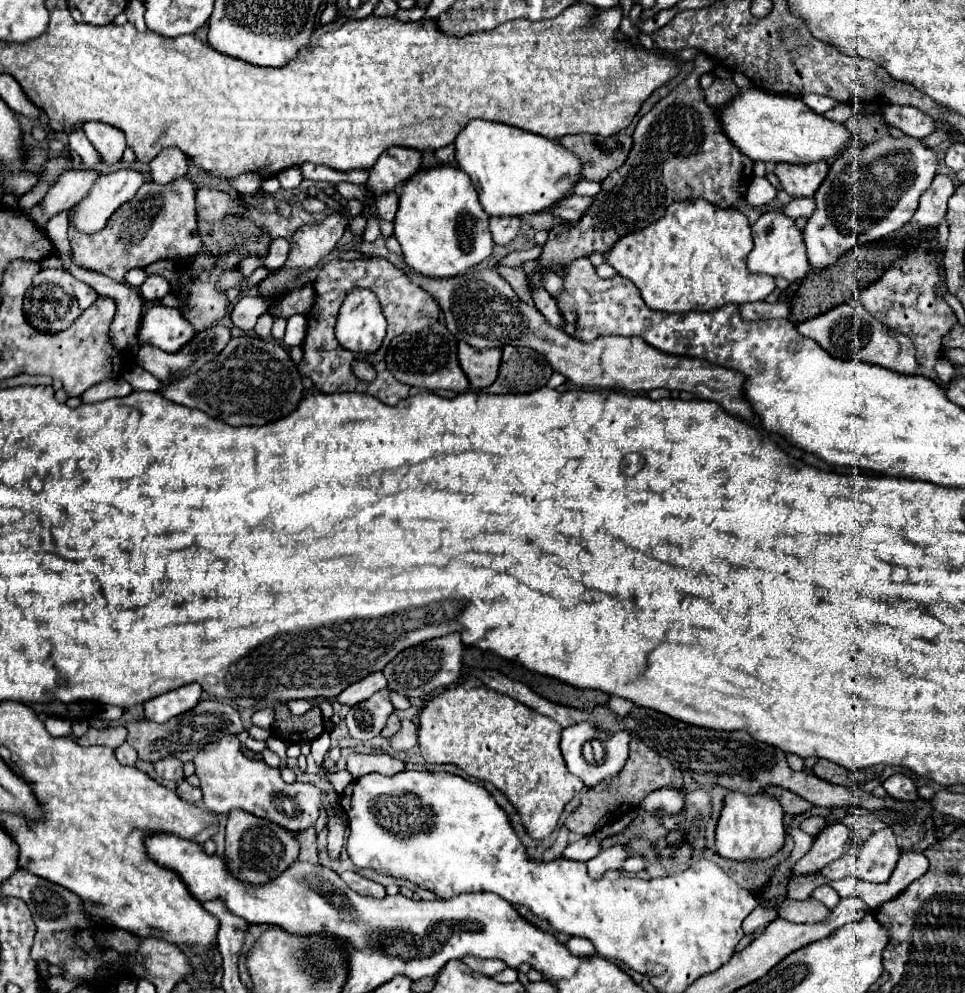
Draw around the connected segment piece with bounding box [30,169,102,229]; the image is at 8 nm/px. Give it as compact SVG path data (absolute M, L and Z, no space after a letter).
M64 171L58 183L44 195L42 207L32 207L32 219L36 219L36 223L40 223L40 227L44 229L48 217L56 215L58 211L68 211L70 207L80 203L82 197L88 195L90 187L94 187L98 177L102 177L102 173L98 171Z

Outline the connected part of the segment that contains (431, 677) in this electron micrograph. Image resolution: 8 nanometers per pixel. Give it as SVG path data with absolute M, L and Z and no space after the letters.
M450 633L438 639L424 641L420 645L408 647L406 651L398 653L386 667L384 675L388 679L388 687L408 699L412 697L424 697L430 695L438 689L446 689L452 683L456 683L462 675L462 653L464 653L464 643L460 639L460 633Z

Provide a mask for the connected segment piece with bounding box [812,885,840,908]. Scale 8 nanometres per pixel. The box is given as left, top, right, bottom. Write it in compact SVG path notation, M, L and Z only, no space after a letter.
M820 885L818 891L818 897L817 893L815 894L815 891L812 893L812 897L822 901L822 903L828 908L833 908L832 906L836 905L837 898L840 898L837 892L828 885Z

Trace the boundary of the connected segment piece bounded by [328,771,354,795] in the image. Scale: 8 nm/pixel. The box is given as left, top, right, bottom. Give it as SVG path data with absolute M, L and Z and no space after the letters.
M338 771L336 775L330 775L328 779L330 779L330 783L334 785L334 791L336 791L338 795L342 795L344 789L354 781L354 777L352 777L348 771Z

